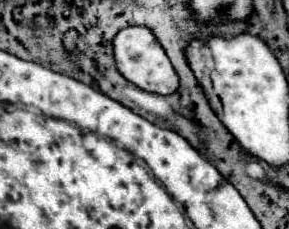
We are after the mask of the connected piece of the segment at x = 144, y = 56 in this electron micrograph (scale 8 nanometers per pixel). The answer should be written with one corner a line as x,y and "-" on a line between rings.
133,25
133,27
119,31
113,41
113,47
115,47
115,61
117,61
119,73
131,83
135,83
139,89
151,91
157,95
171,95
177,91
179,75
149,27

